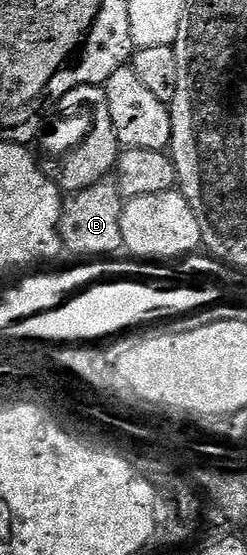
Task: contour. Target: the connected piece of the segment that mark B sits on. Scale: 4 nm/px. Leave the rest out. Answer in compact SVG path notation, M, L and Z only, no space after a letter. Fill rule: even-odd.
M111 178L70 193L63 201L63 213L59 219L59 237L63 239L63 248L75 256L87 256L83 258L103 258L99 256L111 256L120 251L123 248L121 214L124 203L118 183Z

